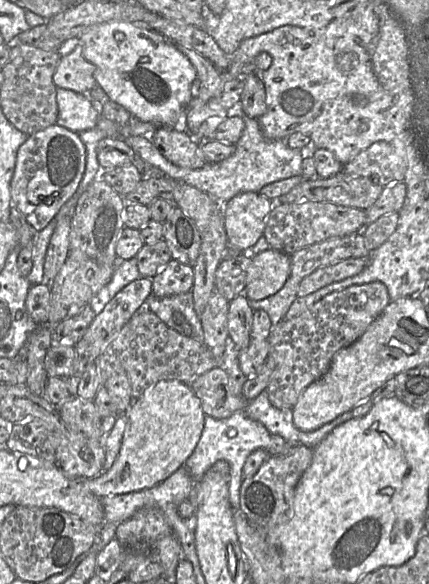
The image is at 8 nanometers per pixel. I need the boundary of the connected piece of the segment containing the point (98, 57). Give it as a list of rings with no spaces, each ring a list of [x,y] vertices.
[[[130,22],[96,24],[79,37],[83,55],[95,68],[95,79],[109,99],[126,108],[133,118],[157,127],[180,126],[193,97],[197,73],[185,54],[162,34]]]

